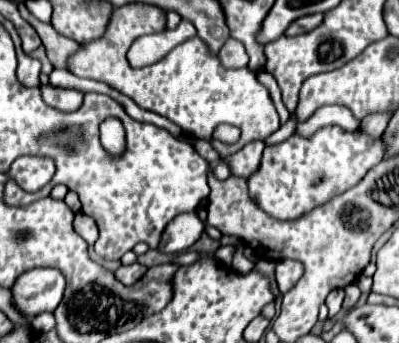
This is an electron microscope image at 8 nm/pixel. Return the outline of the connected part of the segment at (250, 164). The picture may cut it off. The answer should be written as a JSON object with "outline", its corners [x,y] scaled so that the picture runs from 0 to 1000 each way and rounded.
{"outline":[[[634,411],[634,417],[619,417],[619,423],[614,423],[604,440],[594,440],[589,452],[559,458],[559,469],[574,481],[579,510],[624,522],[624,516],[649,493],[659,434],[664,434],[664,417],[659,417],[659,411]]]}

